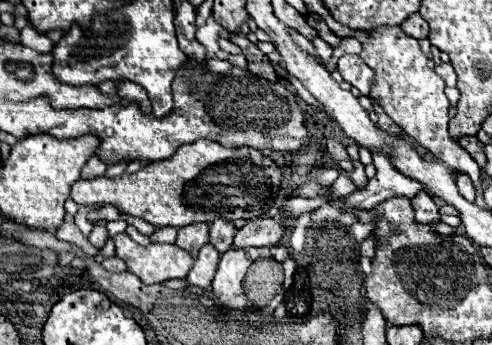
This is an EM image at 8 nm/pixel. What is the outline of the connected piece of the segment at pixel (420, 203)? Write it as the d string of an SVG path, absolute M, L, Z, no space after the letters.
M420 192L418 196L414 196L412 206L414 206L414 220L418 224L432 224L432 222L440 220L438 206L426 192Z

